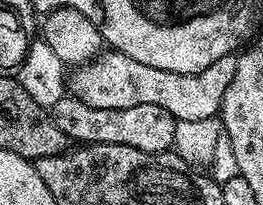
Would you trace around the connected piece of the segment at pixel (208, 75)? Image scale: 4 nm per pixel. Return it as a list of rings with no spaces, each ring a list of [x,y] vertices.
[[[112,50],[102,51],[96,60],[74,67],[67,76],[68,95],[87,102],[99,110],[127,110],[127,106],[163,106],[174,120],[198,121],[211,119],[220,113],[223,94],[235,78],[237,56],[224,56],[219,62],[211,62],[207,70],[191,74],[175,74],[171,70],[155,70],[155,66],[143,66],[135,58]]]

